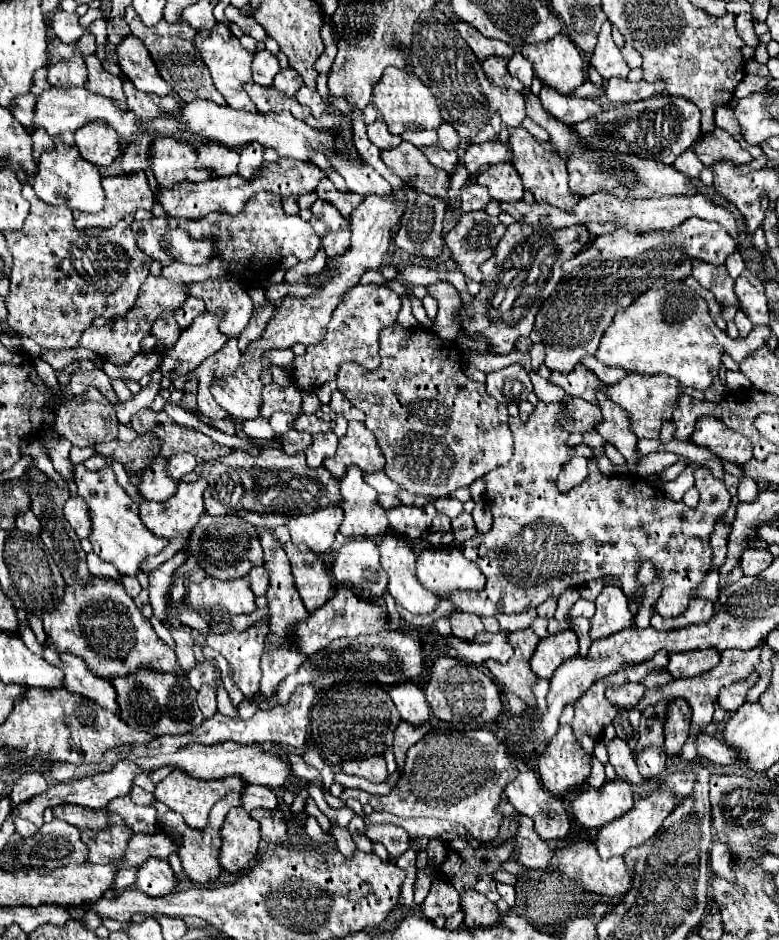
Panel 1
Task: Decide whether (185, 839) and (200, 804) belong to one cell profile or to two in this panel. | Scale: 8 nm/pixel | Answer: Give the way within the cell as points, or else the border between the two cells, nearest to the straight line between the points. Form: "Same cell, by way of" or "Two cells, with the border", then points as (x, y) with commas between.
Two cells, with the border (169, 810), (179, 813), (184, 818), (184, 821), (194, 829), (202, 830), (205, 829), (205, 826), (209, 825)

